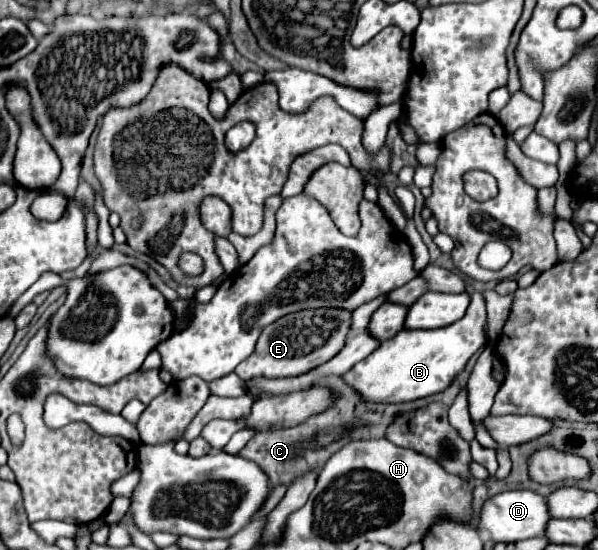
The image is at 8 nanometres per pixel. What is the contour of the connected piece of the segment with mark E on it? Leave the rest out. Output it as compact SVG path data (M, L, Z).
M310 309L290 313L264 327L254 353L236 367L236 375L244 381L252 377L294 377L332 359L342 347L350 327L350 311L344 309Z

